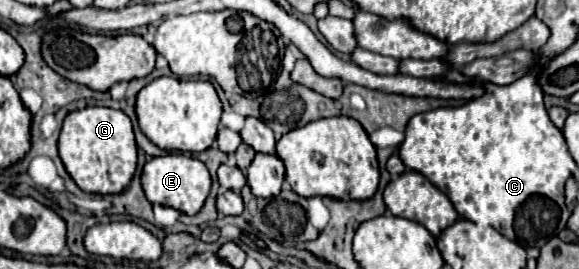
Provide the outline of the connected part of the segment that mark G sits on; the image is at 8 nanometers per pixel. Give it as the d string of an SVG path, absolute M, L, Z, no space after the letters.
M86 107L72 111L62 125L58 151L76 185L94 195L118 195L126 191L138 165L138 149L130 117L108 107Z

